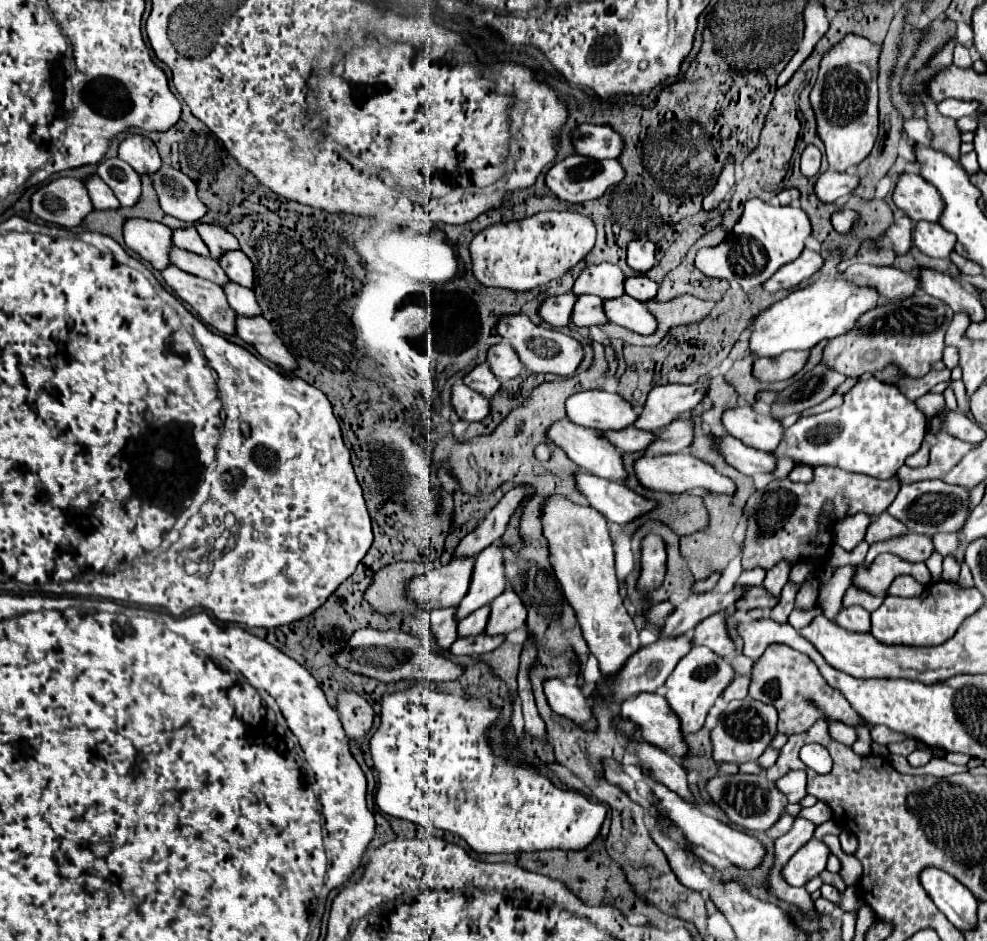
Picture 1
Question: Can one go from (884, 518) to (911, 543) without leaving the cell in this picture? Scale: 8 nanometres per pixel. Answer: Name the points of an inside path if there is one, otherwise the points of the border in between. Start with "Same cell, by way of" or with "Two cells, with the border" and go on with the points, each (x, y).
Two cells, with the border (869, 545), (880, 543), (884, 540), (892, 539), (894, 538), (894, 536), (905, 534), (907, 531)

